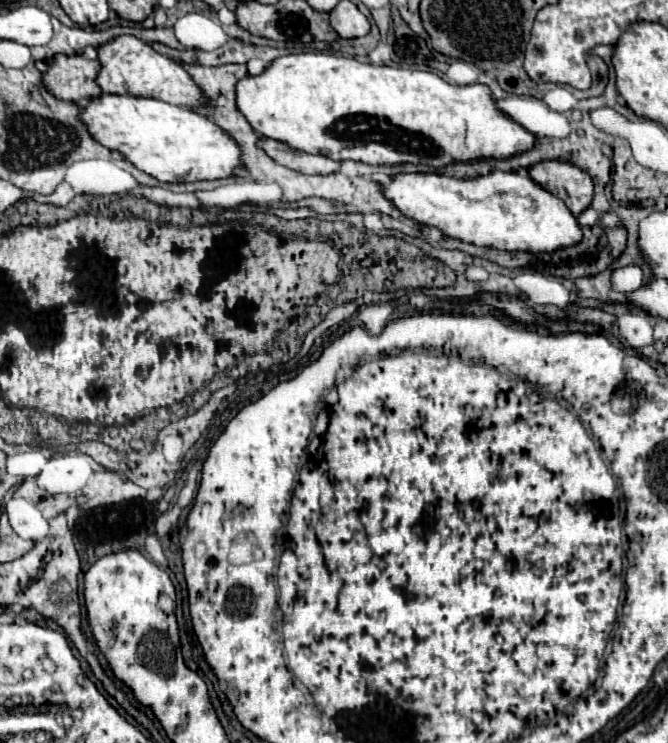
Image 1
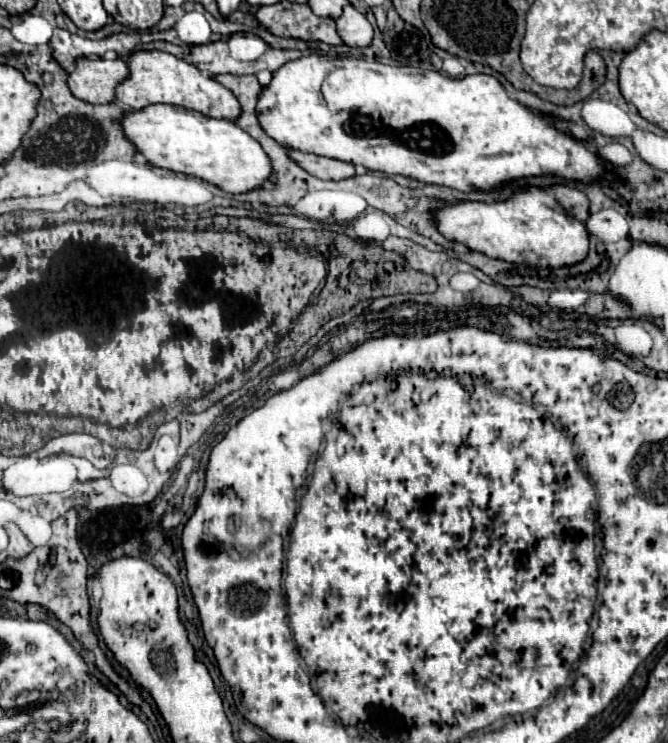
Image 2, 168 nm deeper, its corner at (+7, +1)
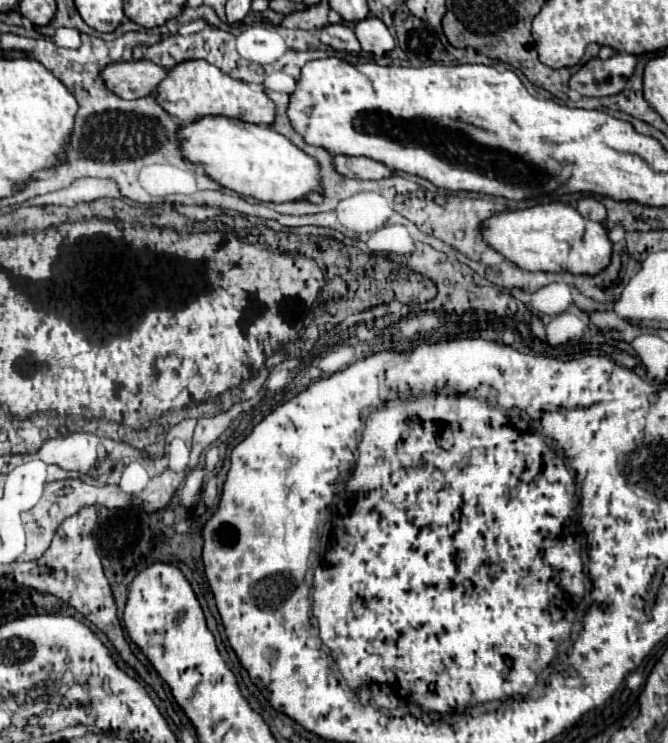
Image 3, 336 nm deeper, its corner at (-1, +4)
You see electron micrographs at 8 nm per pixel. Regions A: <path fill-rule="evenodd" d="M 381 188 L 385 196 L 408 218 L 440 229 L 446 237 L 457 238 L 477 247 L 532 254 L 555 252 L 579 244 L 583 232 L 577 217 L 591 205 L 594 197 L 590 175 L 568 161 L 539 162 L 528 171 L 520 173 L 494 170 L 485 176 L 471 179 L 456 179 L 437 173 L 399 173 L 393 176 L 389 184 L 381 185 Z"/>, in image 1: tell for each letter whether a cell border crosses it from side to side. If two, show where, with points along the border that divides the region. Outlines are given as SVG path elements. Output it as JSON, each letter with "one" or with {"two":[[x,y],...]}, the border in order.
{"A":{"two":[[528,171],[529,175],[536,182],[553,193],[577,216]]}}

